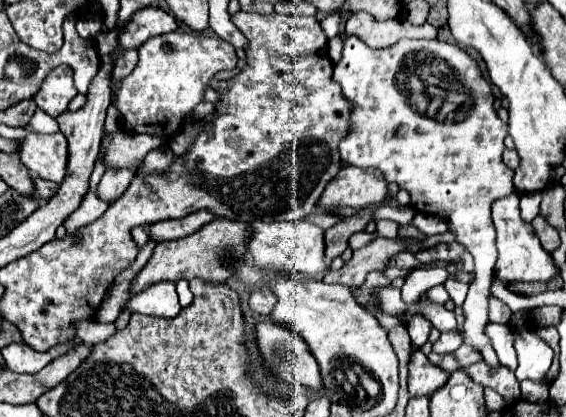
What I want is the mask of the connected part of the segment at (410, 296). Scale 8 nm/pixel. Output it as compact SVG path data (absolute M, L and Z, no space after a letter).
M428 267L428 269L412 271L406 283L402 285L402 301L408 305L412 305L414 301L418 303L420 297L426 295L430 287L444 283L446 277L448 277L448 271L442 267Z

